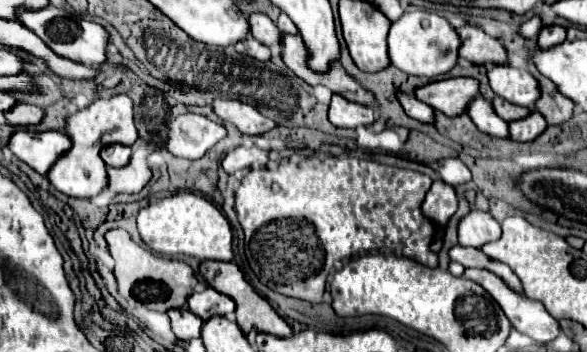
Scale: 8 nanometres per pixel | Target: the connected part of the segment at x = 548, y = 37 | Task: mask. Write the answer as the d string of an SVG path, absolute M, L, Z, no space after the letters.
M543 26L539 32L539 48L549 50L549 46L557 46L565 42L565 28L563 26Z

